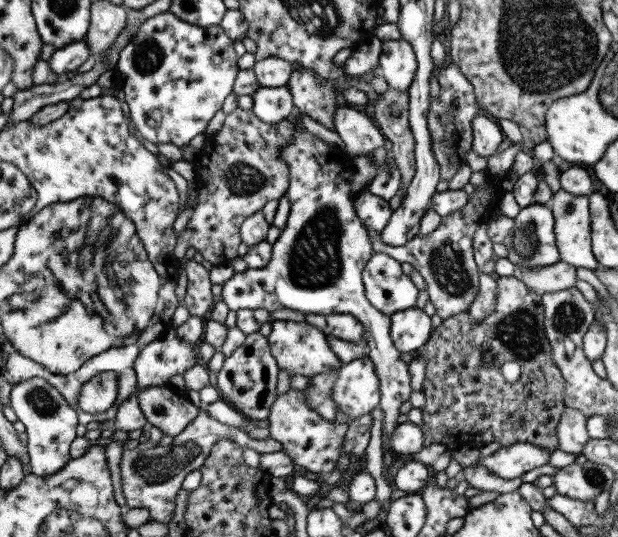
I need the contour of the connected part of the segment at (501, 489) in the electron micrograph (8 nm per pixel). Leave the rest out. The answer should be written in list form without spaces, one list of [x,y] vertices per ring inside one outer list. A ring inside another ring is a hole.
[[[478,460],[472,466],[463,469],[462,477],[464,477],[468,487],[482,491],[496,491],[498,494],[514,493],[522,483],[520,477],[506,480],[498,477],[495,473],[490,473],[479,464]]]

